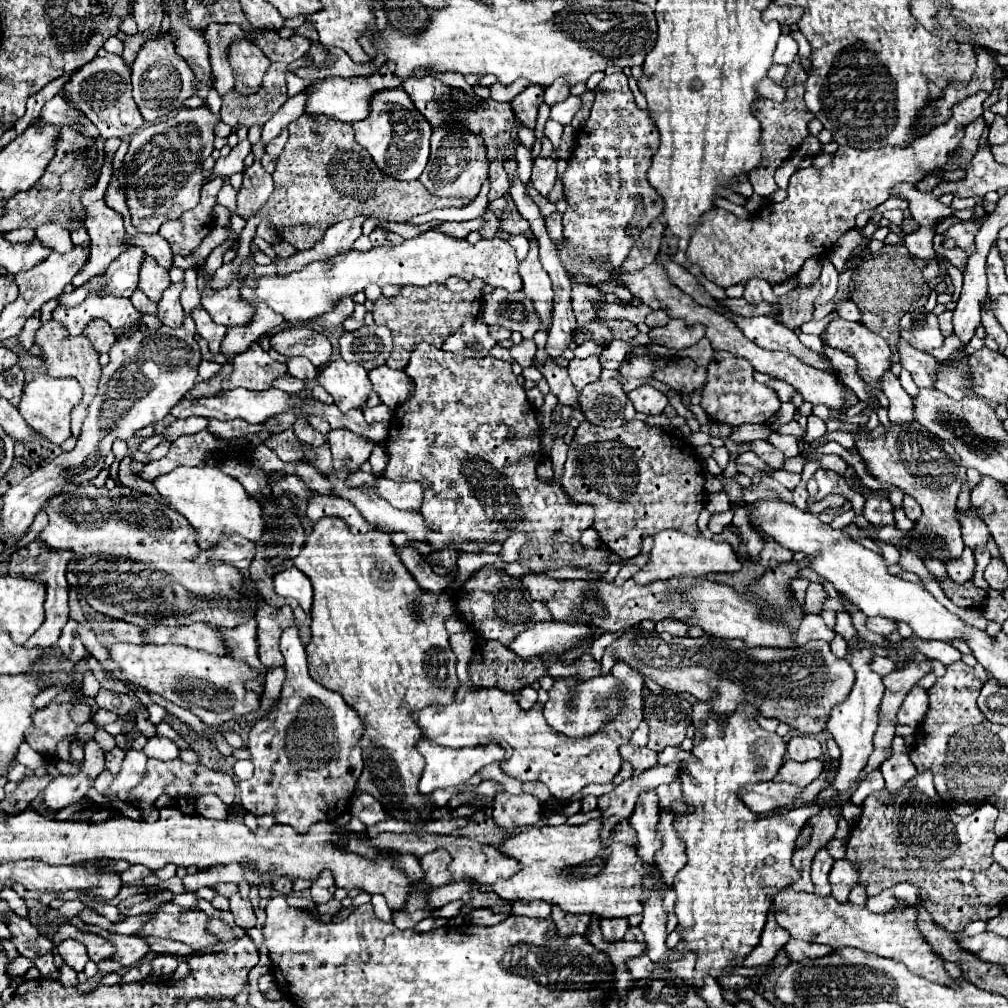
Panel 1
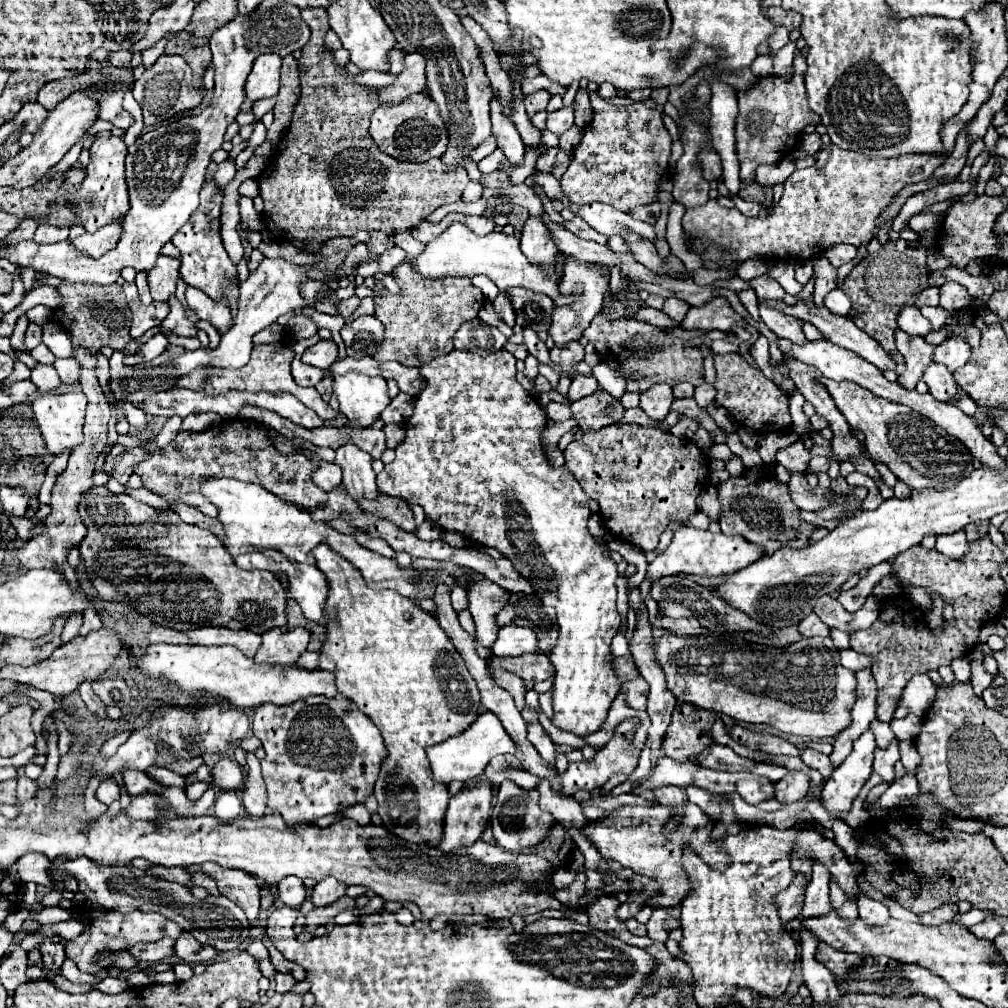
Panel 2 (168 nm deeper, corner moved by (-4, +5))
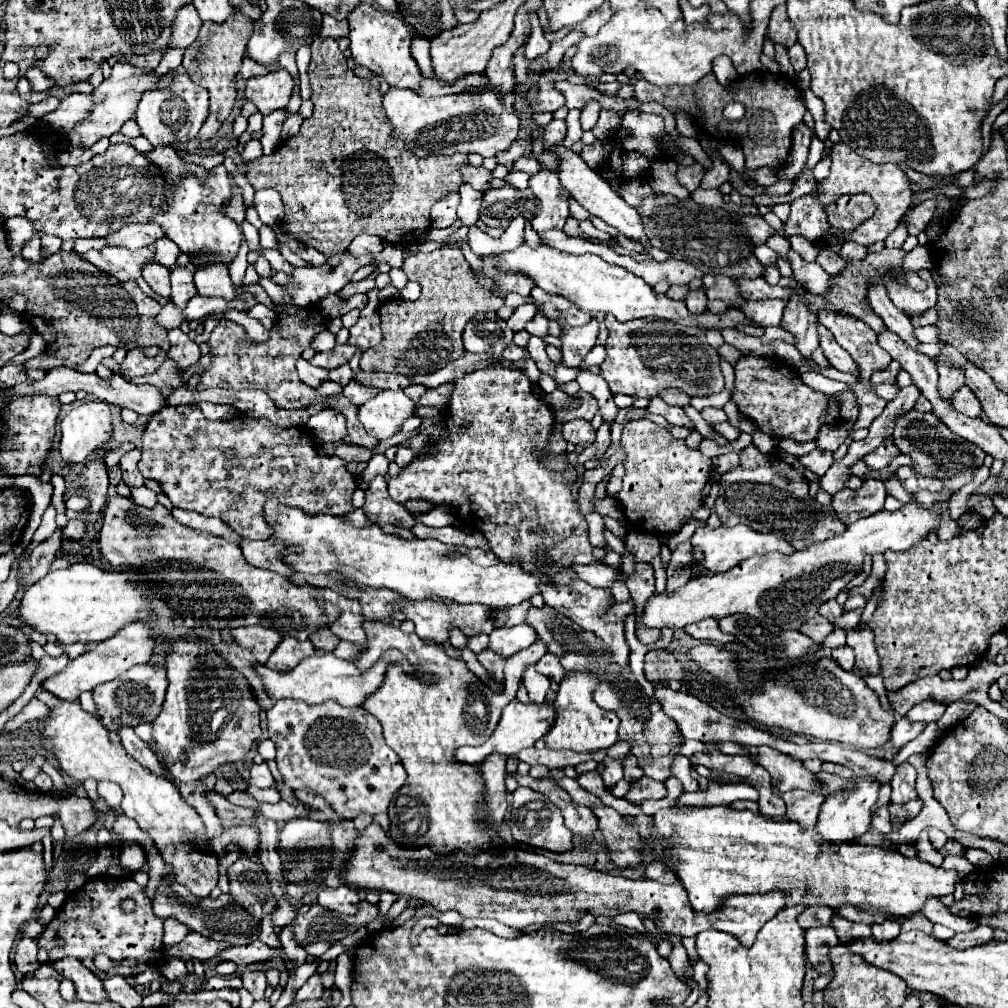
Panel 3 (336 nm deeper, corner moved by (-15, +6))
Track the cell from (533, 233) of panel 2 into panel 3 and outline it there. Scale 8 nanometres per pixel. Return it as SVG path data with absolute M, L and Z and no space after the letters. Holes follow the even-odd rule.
M541 167L539 173L535 173L529 179L529 187L533 189L535 197L541 201L541 213L531 221L533 229L537 233L549 231L549 229L563 229L565 219L569 217L569 193L563 189L557 171Z

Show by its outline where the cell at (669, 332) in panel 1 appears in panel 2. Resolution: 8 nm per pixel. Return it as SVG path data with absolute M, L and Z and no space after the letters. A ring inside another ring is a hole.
M714 298L712 302L704 306L692 306L686 314L686 318L680 322L684 330L730 330L734 324L742 324L742 316L736 314L726 298Z

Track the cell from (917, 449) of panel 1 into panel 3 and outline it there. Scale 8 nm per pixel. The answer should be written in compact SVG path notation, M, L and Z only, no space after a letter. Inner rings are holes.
M909 411L895 421L893 439L895 445L909 455L915 461L915 471L921 475L937 477L943 481L945 491L957 491L965 483L973 479L973 473L983 465L983 449L975 447L975 443L967 443L965 439L959 439L945 423L937 421L933 425L927 425L923 419L937 419L935 413L921 413L921 411Z

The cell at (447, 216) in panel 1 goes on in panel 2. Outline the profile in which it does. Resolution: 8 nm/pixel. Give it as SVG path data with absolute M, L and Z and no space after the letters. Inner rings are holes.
M496 148L490 156L486 156L484 160L478 162L478 170L480 170L482 174L492 174L492 172L502 170L504 164L506 164L506 156Z

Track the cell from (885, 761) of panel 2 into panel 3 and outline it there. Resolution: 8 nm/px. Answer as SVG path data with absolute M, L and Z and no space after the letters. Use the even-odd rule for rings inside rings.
M901 717L891 731L891 745L895 749L901 749L911 739L915 739L923 729L925 729L925 723L913 723L913 721L909 721L909 717Z

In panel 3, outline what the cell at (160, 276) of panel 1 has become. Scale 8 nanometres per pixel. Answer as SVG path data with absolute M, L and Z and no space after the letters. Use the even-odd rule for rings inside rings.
M195 265L171 269L171 299L179 309L185 309L187 301L197 295L195 283L193 283L195 271L197 271Z

